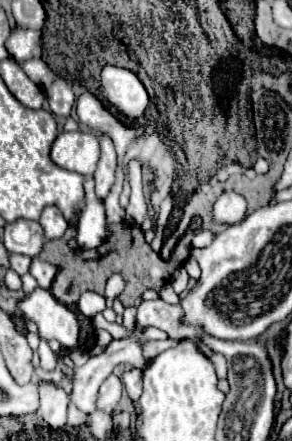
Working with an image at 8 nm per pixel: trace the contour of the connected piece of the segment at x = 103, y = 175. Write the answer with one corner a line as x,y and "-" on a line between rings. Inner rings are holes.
108,135
100,137
100,147
102,147
102,155
98,161
98,169
94,173
94,181
96,181
96,195
104,201
108,197
112,185
116,183
118,157
114,151
114,143
110,143

